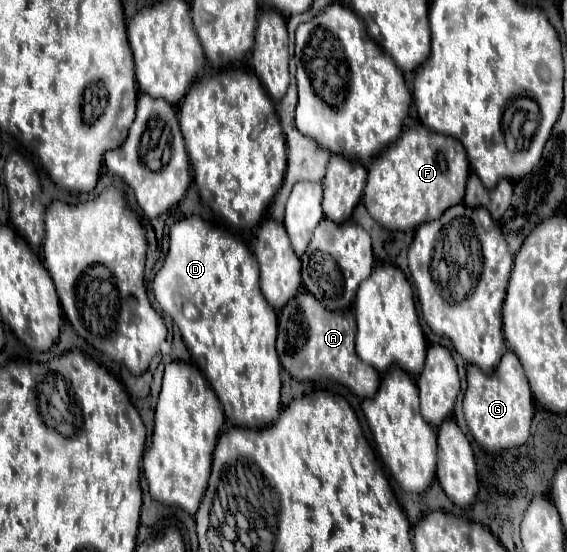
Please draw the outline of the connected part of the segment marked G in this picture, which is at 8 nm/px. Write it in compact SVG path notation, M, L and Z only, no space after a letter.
M506 350L492 374L484 374L478 366L470 364L466 380L468 388L464 394L464 418L474 440L488 452L522 446L530 438L534 398L516 354L512 350Z

